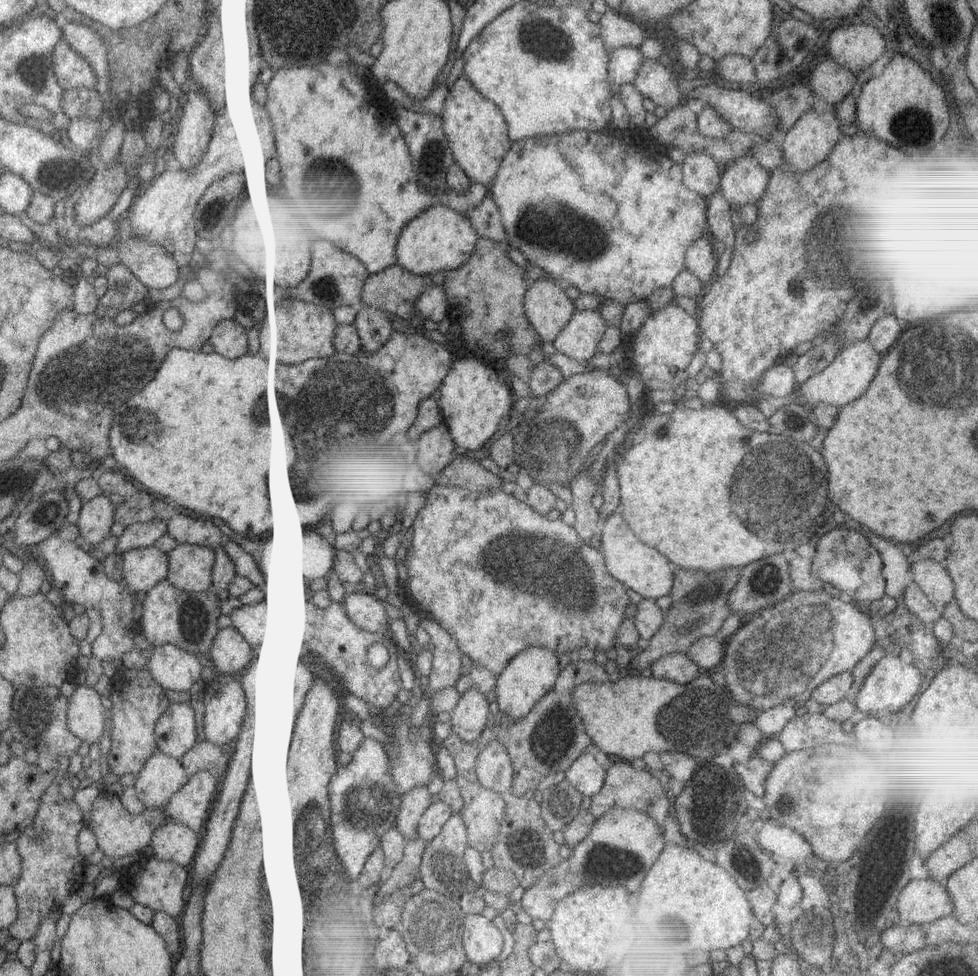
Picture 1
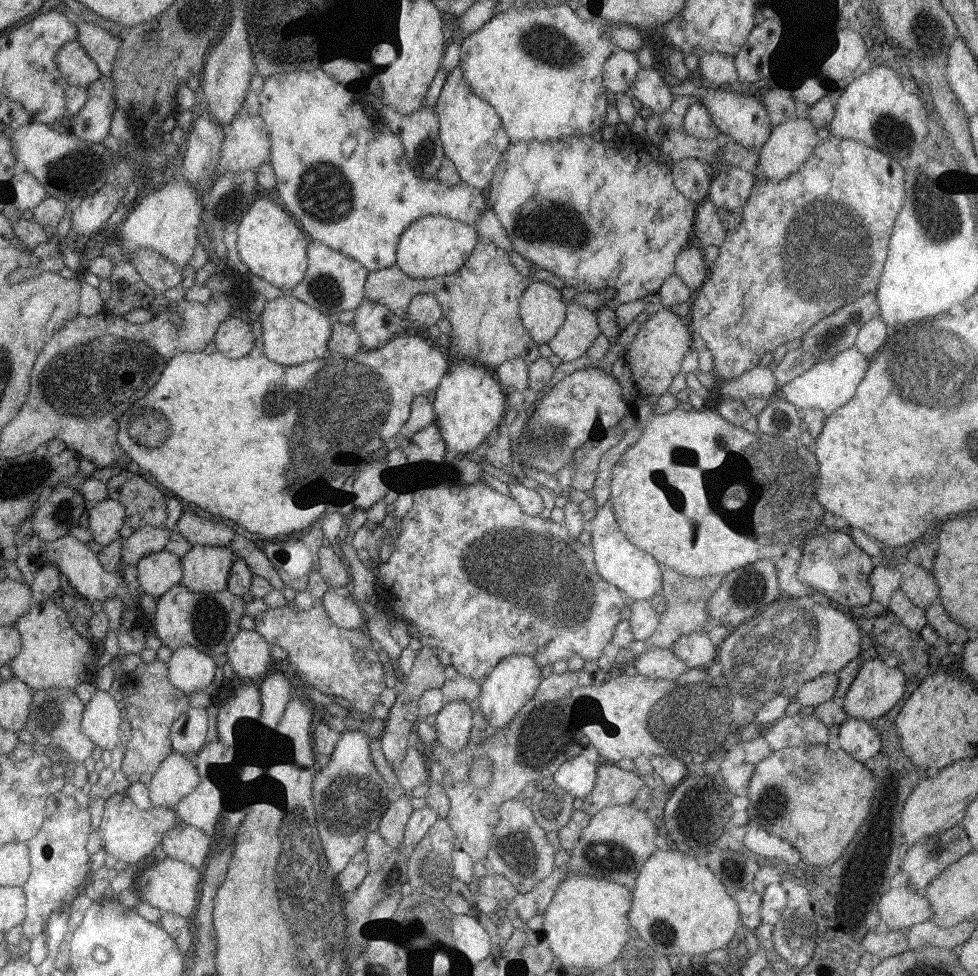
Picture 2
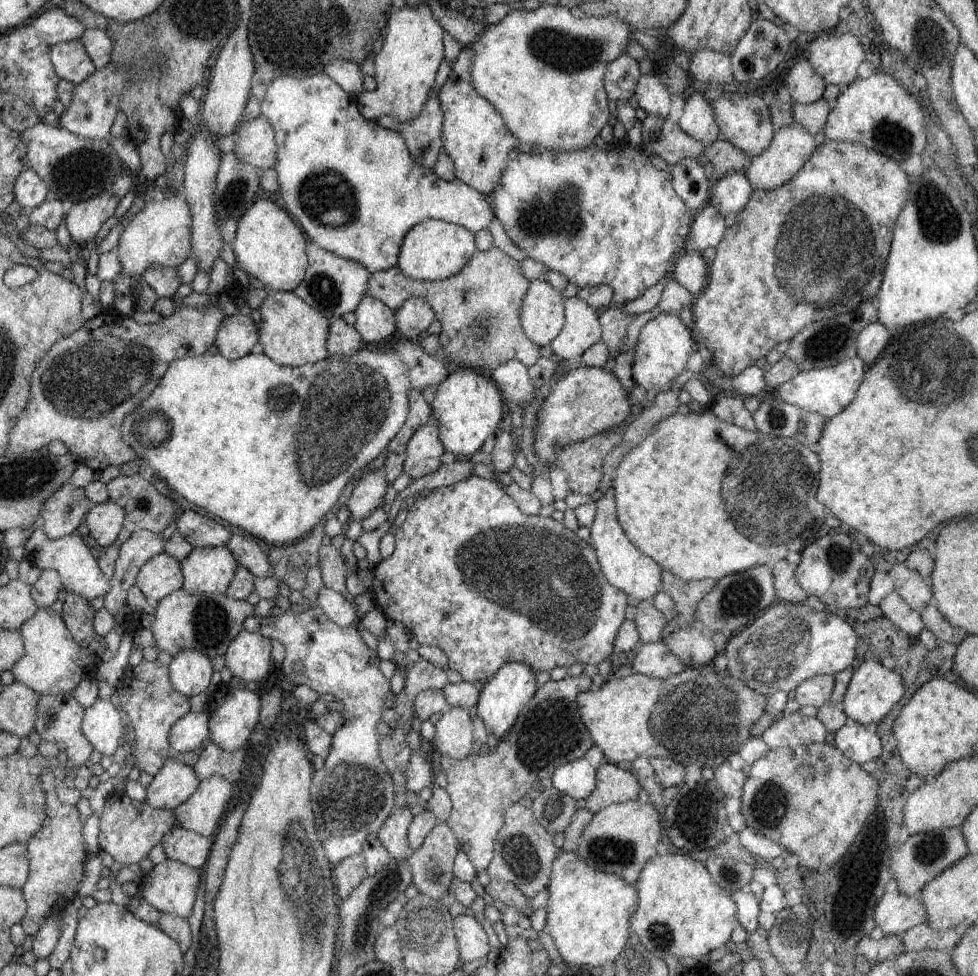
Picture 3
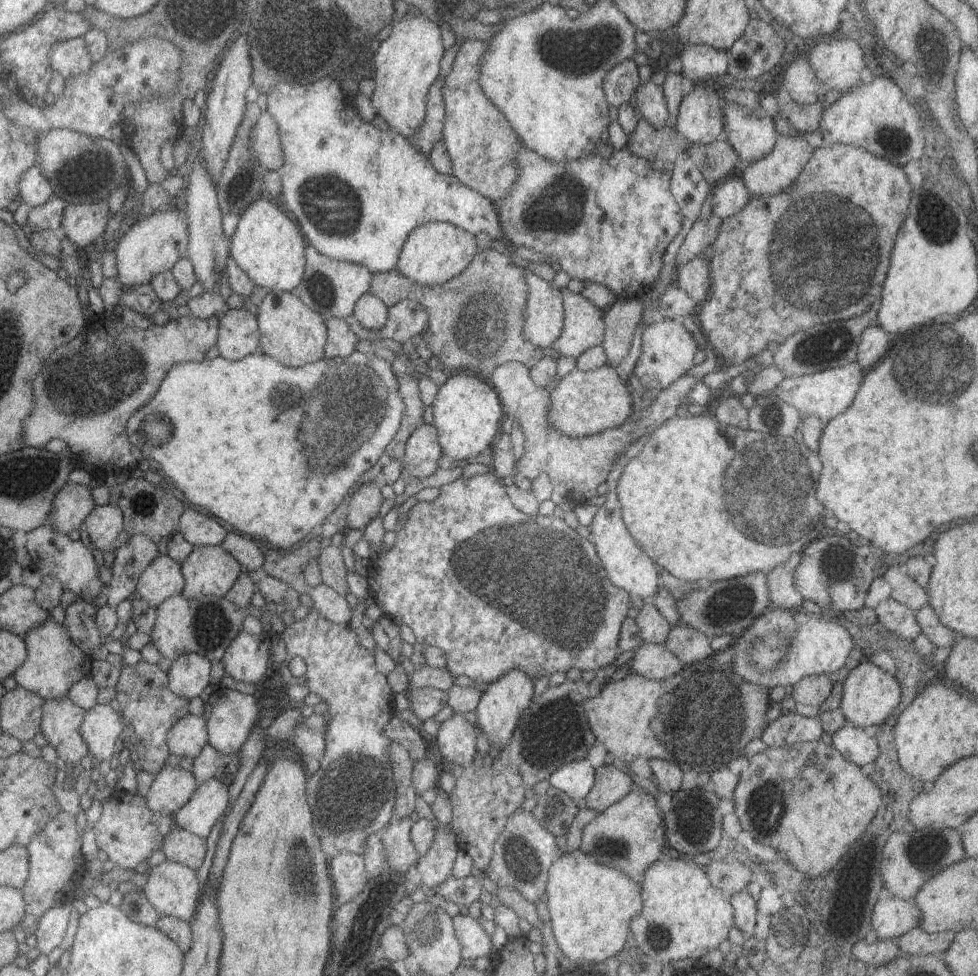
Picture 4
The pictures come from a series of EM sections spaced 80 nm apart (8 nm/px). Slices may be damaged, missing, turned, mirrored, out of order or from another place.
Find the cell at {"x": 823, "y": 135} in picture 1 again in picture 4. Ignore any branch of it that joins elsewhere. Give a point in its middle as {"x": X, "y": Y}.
{"x": 776, "y": 172}

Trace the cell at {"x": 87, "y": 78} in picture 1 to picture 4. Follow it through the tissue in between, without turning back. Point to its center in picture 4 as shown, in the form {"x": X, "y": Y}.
{"x": 70, "y": 59}

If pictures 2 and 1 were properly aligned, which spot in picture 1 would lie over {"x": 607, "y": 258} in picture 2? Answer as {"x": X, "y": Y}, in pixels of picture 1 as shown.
{"x": 615, "y": 258}

